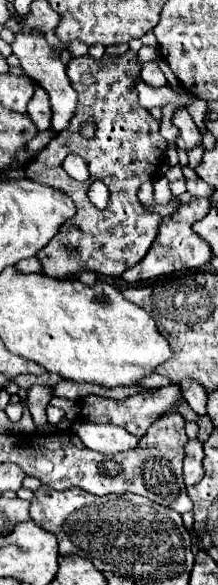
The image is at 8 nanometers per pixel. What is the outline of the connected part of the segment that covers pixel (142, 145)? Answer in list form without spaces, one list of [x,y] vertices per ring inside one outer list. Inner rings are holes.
[[[128,50],[126,54],[120,56],[112,56],[112,54],[104,54],[100,60],[86,56],[80,58],[72,58],[66,64],[66,72],[68,78],[74,86],[74,90],[78,92],[78,104],[76,104],[76,114],[72,116],[70,124],[54,134],[54,138],[48,142],[48,146],[44,150],[40,150],[36,154],[36,158],[32,160],[32,164],[28,162],[26,166],[26,178],[48,184],[52,188],[58,188],[62,192],[66,192],[74,202],[76,202],[76,218],[68,220],[60,234],[56,234],[56,238],[52,238],[36,256],[42,264],[42,272],[54,278],[74,278],[74,274],[78,270],[92,270],[96,274],[102,276],[122,276],[124,270],[132,268],[134,264],[138,264],[148,248],[152,246],[156,234],[158,234],[158,224],[160,224],[160,216],[152,214],[148,210],[142,208],[136,192],[140,188],[140,184],[146,178],[156,178],[158,174],[158,166],[162,164],[164,156],[166,156],[166,140],[160,136],[160,120],[152,118],[152,114],[148,110],[144,110],[138,104],[138,94],[136,94],[136,82],[138,82],[138,66],[142,66],[142,62],[138,60],[138,54]],[[86,122],[92,122],[96,126],[96,134],[94,138],[86,140],[82,138],[82,126]],[[68,154],[80,154],[90,168],[90,178],[86,182],[76,182],[74,178],[70,178],[64,168],[62,168],[62,160]],[[92,182],[104,182],[110,190],[110,202],[104,210],[98,210],[90,200],[88,200],[88,188]]]

